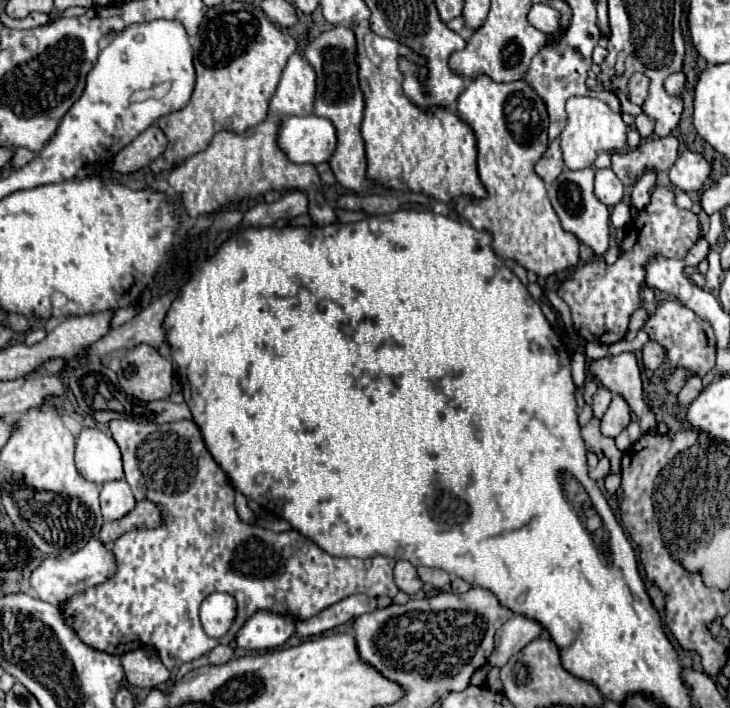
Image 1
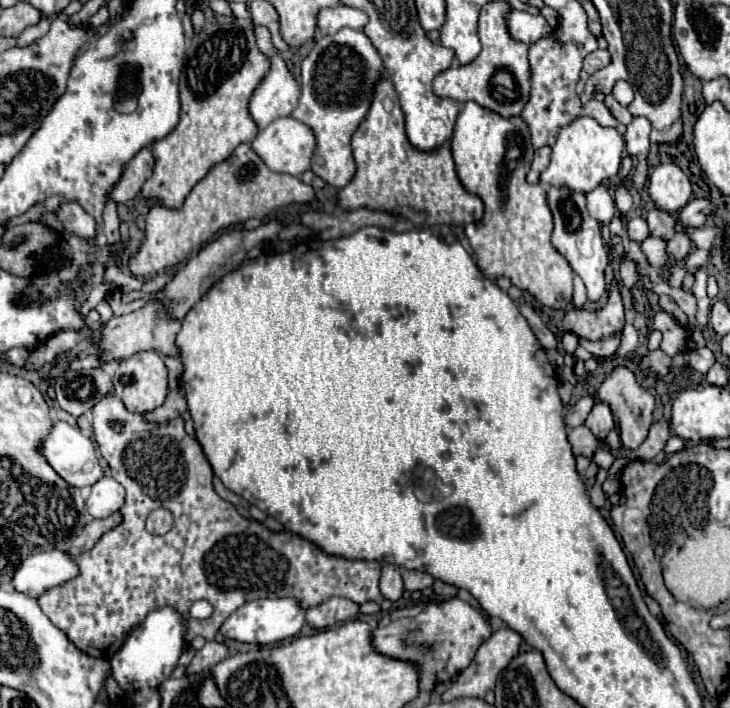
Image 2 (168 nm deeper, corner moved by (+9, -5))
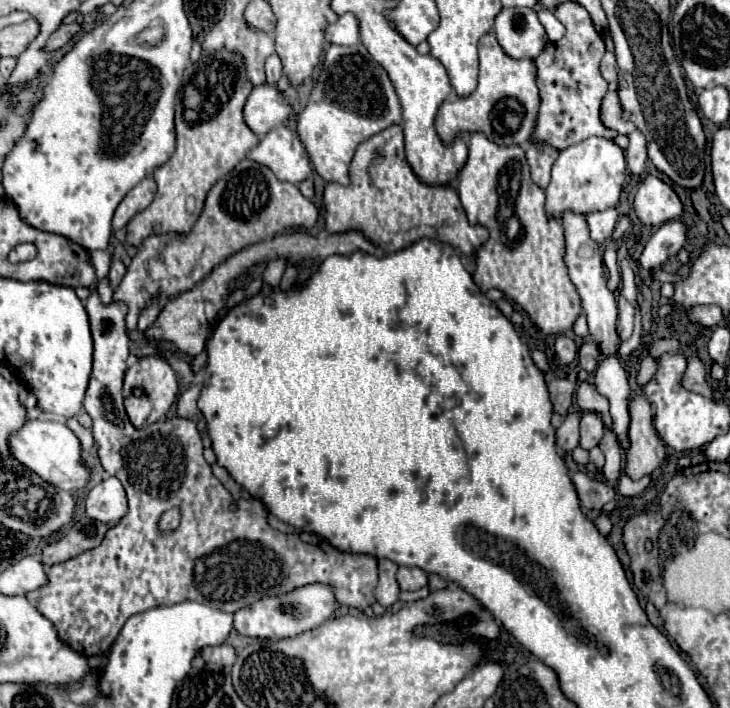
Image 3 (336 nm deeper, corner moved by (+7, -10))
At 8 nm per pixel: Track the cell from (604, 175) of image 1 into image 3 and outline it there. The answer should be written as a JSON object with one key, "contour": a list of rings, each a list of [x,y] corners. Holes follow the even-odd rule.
{"contour":[[[604,209],[604,211],[592,211],[588,213],[588,227],[590,227],[590,237],[598,243],[604,243],[606,239],[610,239],[614,225],[618,221],[618,211],[612,209]]]}

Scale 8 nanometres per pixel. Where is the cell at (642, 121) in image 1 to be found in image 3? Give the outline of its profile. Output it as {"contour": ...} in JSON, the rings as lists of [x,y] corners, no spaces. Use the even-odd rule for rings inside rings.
{"contour":[[[636,131],[628,135],[629,144],[625,150],[625,159],[627,157],[628,168],[631,173],[642,176],[648,160],[648,149],[646,149],[646,139],[644,135]]]}

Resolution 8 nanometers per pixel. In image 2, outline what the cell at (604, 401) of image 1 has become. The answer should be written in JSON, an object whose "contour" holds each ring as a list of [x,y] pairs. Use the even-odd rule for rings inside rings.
{"contour":[[[584,396],[584,398],[576,400],[576,402],[568,408],[568,412],[566,412],[566,416],[564,416],[564,424],[566,424],[568,428],[576,428],[576,426],[584,424],[584,420],[586,420],[588,412],[592,410],[592,406],[594,406],[594,400],[592,400],[590,396]]]}

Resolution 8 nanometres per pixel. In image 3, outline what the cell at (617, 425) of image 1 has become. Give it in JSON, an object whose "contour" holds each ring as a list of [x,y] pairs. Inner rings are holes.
{"contour":[[[584,413],[580,421],[580,447],[592,449],[600,445],[602,437],[606,433],[606,425],[598,413]]]}

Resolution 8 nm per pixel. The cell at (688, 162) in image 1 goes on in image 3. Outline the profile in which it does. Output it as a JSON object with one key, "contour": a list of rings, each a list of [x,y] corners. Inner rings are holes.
{"contour":[[[648,175],[636,191],[634,209],[642,223],[656,227],[670,219],[678,219],[684,211],[676,191],[654,175]]]}

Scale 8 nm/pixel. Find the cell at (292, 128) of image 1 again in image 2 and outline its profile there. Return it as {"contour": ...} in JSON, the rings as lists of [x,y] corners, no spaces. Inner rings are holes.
{"contour":[[[286,116],[286,118],[274,120],[268,128],[264,128],[254,138],[252,148],[264,160],[264,164],[268,164],[270,170],[300,176],[302,172],[306,172],[310,168],[310,158],[312,158],[312,152],[316,148],[316,138],[306,124],[294,120],[292,116]]]}

